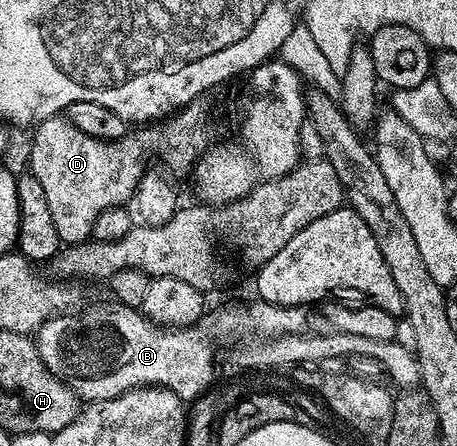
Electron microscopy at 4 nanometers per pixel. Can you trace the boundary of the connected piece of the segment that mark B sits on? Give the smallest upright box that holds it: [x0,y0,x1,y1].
[36,304,215,404]

